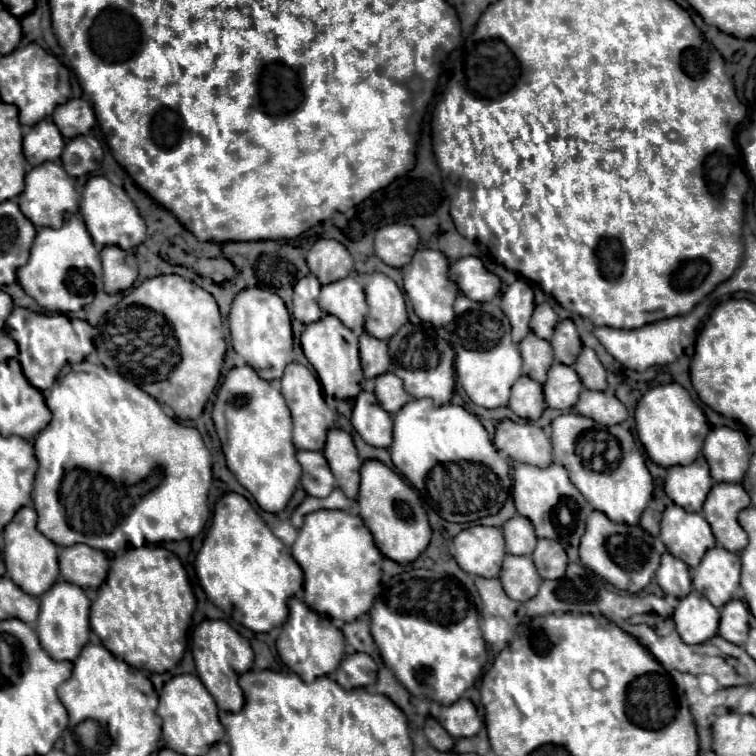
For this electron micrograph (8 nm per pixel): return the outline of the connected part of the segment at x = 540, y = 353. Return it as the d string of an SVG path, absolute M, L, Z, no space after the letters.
M529 332L529 336L525 336L525 340L519 344L521 356L523 356L523 372L537 380L537 382L545 382L547 370L553 364L553 348L547 340L537 338L533 332Z

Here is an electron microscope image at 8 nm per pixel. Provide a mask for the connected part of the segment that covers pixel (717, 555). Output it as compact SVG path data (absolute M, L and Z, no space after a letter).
M721 546L705 552L701 564L691 570L693 588L703 594L715 608L723 608L739 588L741 558Z

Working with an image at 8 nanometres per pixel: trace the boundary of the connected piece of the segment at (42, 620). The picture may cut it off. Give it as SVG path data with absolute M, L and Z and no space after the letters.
M55 582L41 596L41 612L37 618L37 636L41 646L53 660L69 660L73 662L81 648L89 642L89 606L91 600L85 596L83 588L77 588L71 582Z

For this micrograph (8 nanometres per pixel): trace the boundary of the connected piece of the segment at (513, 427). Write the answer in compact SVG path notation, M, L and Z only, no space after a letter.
M503 420L497 426L495 440L497 450L503 450L513 462L549 466L551 464L551 440L539 426L523 426L513 420Z

